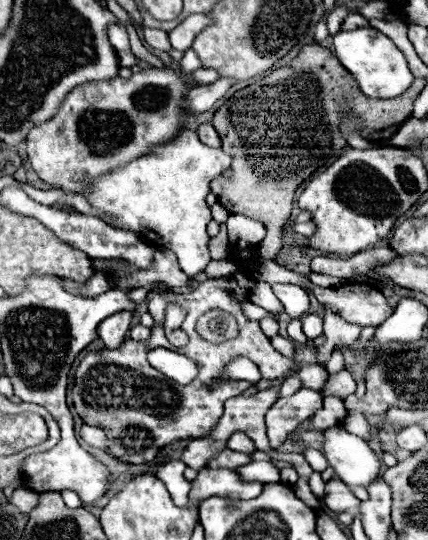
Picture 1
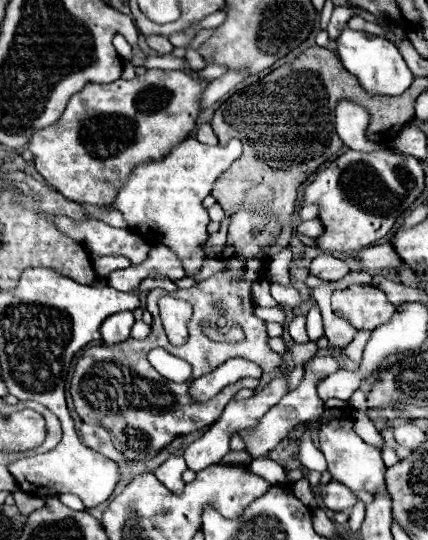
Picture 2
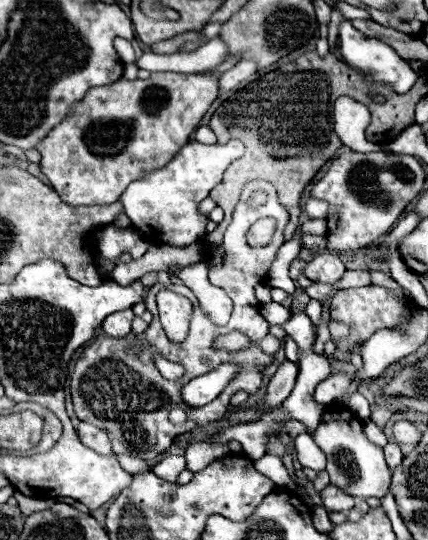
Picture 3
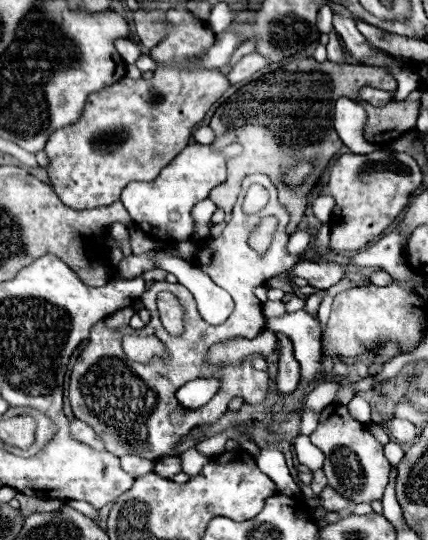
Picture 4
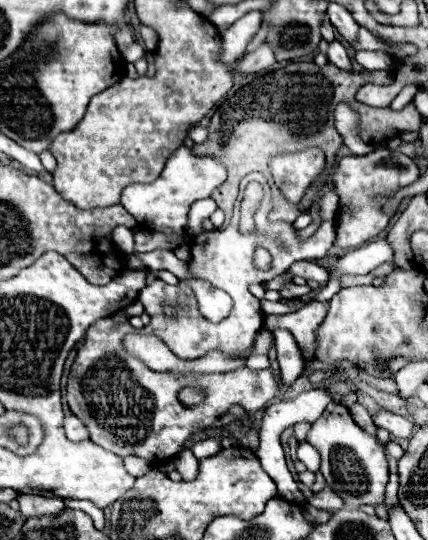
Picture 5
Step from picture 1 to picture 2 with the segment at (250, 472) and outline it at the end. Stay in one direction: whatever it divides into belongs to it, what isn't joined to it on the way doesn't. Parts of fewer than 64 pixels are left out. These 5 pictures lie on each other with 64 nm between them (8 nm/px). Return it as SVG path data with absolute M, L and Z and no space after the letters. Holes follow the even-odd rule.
M272 458L252 460L252 462L248 464L248 470L254 472L256 476L262 476L262 478L268 480L270 484L278 484L278 486L290 484L290 482L286 480L286 470L284 470L276 460L272 460Z

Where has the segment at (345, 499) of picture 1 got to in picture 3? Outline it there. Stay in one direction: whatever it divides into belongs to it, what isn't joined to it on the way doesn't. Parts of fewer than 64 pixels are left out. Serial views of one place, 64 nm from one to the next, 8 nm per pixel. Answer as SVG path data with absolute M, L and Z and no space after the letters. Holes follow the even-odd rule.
M326 486L320 492L320 498L328 512L346 512L354 506L354 498L346 496L340 488L334 488L334 486Z

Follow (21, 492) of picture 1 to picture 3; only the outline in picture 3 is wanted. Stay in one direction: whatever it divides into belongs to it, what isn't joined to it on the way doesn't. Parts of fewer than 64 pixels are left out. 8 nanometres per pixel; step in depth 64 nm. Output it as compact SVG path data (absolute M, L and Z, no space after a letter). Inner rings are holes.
M20 492L14 494L14 498L18 500L18 506L22 510L22 514L34 514L34 512L42 512L42 510L48 510L56 504L56 500L38 500L38 498L30 498L30 496L24 496Z

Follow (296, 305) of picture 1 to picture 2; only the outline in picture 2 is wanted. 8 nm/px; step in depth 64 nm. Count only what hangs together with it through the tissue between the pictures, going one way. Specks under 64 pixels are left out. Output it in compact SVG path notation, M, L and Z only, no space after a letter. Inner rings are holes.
M272 284L272 296L274 300L284 306L284 308L294 308L298 302L300 302L300 294L296 288L284 288L284 286L278 286L278 284Z

